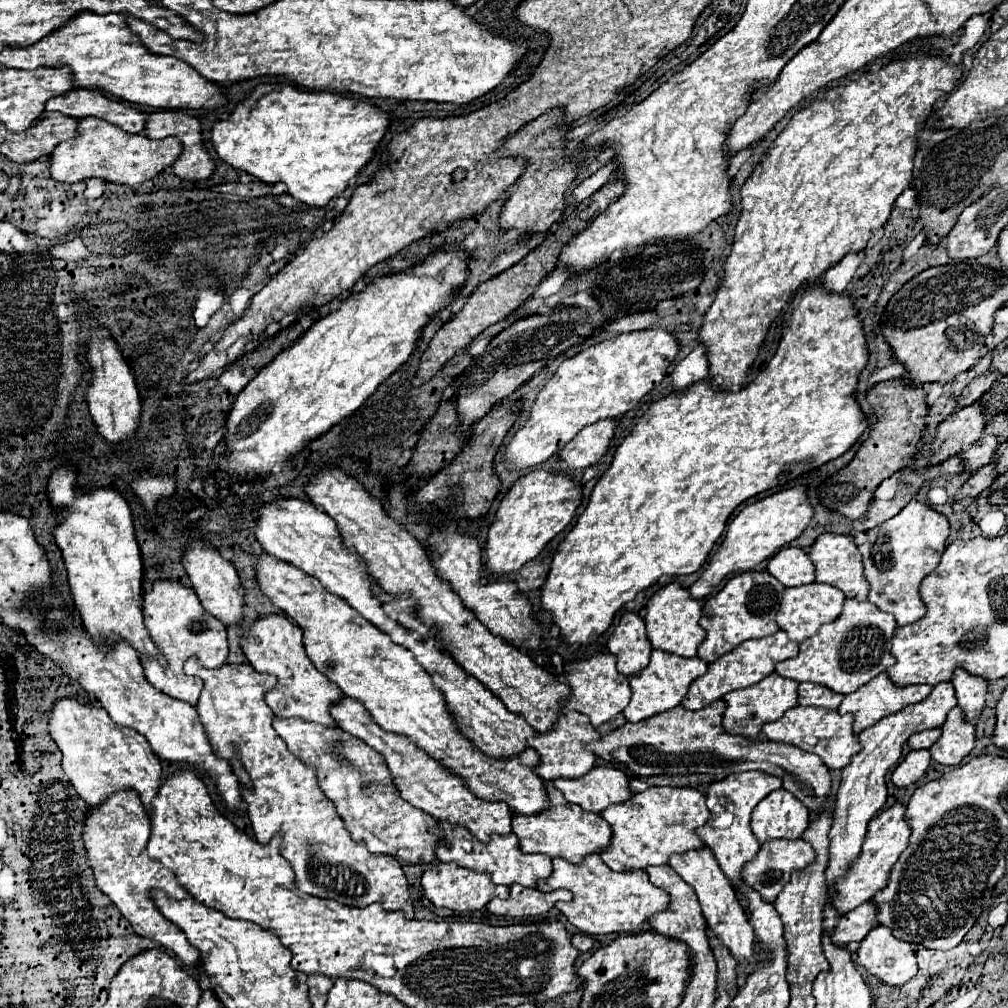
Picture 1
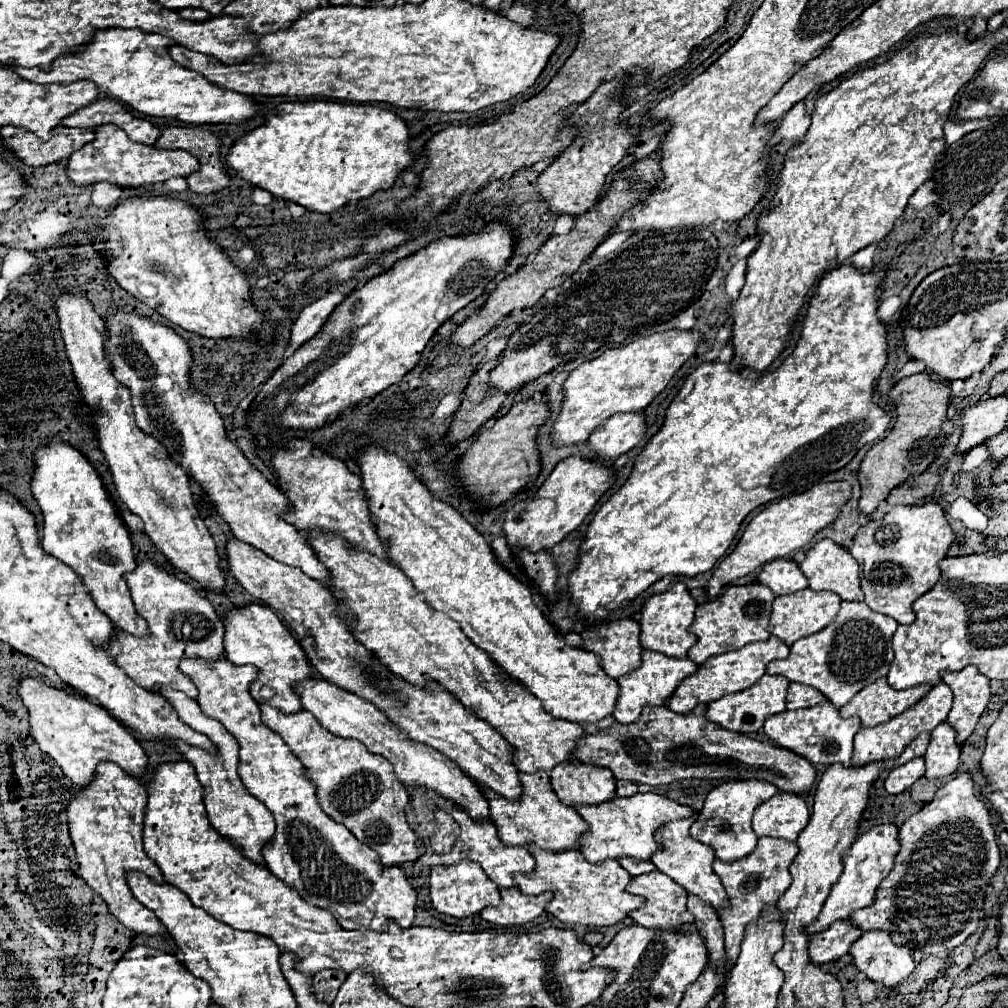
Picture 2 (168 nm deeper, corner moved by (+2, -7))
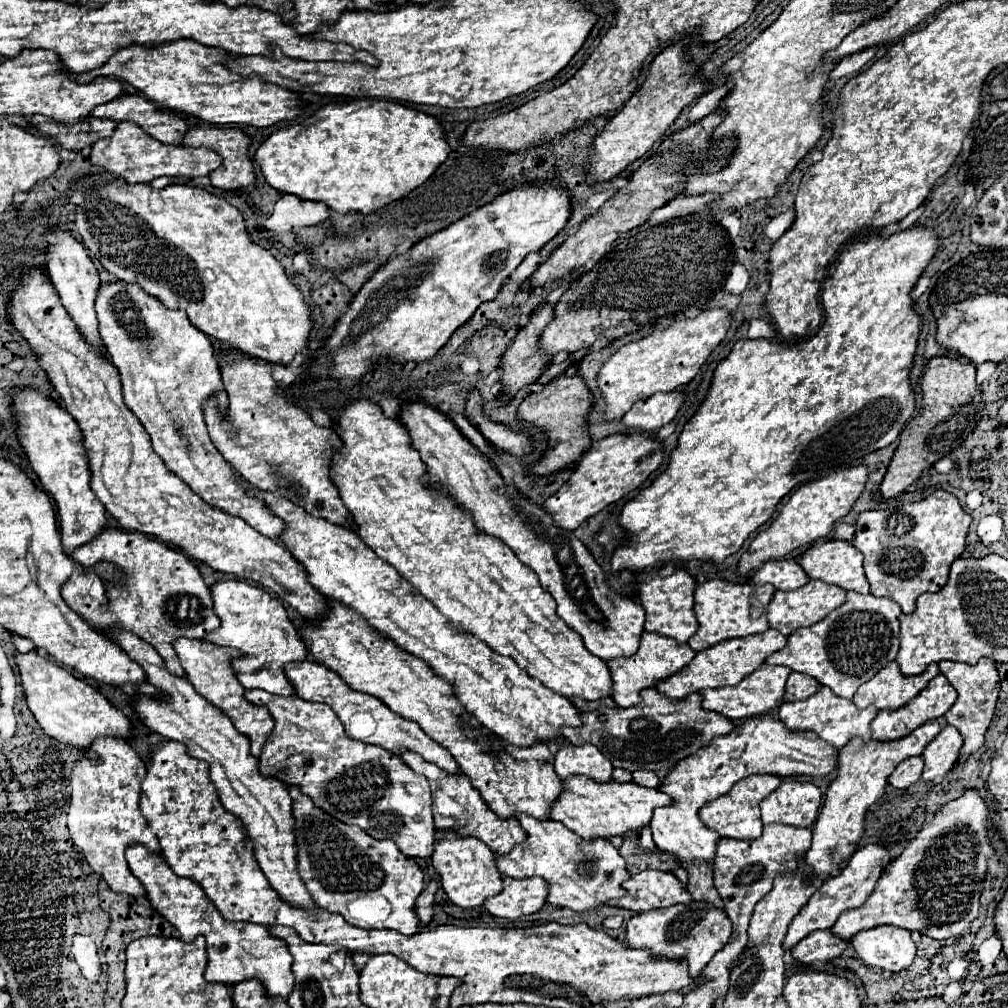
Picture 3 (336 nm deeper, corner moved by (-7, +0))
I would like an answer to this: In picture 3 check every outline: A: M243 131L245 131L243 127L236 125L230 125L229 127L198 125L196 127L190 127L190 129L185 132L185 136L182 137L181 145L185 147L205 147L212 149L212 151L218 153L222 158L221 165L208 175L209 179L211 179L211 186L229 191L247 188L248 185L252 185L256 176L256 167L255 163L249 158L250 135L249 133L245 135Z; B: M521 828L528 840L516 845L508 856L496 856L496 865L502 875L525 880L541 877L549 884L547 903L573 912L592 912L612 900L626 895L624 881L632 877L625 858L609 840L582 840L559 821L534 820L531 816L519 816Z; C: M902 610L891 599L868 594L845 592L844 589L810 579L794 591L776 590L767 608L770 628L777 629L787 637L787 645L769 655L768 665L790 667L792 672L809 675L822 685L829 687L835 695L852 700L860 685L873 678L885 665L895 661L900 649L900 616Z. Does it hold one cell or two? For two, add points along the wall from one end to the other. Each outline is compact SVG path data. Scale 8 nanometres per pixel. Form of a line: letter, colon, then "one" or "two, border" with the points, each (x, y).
A: one
B: one
C: two, border (846, 592), (845, 600), (821, 620), (798, 628), (786, 636)

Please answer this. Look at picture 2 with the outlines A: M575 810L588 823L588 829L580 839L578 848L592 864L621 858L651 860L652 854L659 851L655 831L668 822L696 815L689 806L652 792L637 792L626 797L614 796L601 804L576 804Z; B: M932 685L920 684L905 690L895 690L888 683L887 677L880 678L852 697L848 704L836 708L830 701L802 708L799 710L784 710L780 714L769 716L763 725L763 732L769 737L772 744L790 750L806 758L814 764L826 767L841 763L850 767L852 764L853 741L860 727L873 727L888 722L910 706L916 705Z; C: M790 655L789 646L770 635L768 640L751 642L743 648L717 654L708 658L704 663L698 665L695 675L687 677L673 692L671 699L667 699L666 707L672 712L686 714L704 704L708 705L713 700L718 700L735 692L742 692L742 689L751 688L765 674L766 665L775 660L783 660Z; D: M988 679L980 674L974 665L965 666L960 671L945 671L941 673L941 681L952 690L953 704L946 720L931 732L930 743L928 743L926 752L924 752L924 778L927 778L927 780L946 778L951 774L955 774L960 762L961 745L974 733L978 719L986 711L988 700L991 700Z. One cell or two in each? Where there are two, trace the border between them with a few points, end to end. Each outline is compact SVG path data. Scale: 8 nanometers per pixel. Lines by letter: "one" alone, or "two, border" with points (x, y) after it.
A: one
B: two, border (839, 708), (838, 711), (843, 717), (856, 715), (860, 720), (861, 726)
C: one
D: two, border (944, 721), (955, 731), (955, 741), (960, 745)

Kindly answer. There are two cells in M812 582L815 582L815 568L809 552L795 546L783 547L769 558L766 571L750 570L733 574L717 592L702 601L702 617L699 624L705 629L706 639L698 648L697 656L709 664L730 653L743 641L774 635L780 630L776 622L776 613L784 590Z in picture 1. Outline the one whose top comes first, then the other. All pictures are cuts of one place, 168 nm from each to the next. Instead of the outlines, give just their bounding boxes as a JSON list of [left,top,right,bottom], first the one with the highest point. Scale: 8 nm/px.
[[767,546,815,587],[697,570,786,664]]

